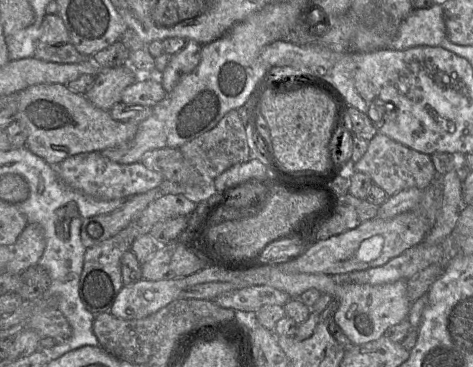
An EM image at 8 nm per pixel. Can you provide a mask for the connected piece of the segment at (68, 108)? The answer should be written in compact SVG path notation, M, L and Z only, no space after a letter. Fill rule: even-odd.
M38 84L19 93L16 120L27 132L25 146L52 166L80 153L118 147L135 136L140 123L113 119L109 111L95 107L64 84Z

